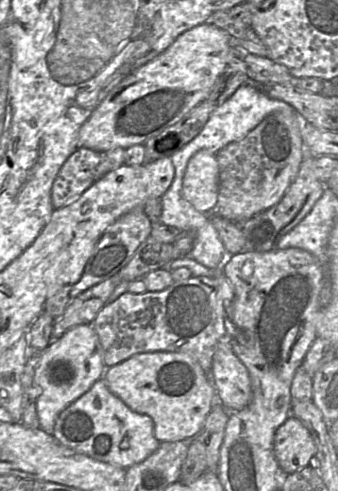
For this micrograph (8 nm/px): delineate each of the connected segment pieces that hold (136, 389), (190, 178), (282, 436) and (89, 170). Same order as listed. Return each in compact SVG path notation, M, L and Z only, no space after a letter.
M156 351L139 353L106 368L102 377L112 393L133 411L148 415L154 422L154 436L160 442L175 442L195 438L217 400L211 378L191 356L179 352Z
M200 150L188 161L182 193L195 210L211 214L219 194L219 166L216 155Z
M291 414L275 431L273 451L280 468L290 475L313 464L316 446L306 426Z
M78 148L62 165L53 182L51 198L54 209L71 203L105 174L124 163L124 148L106 151Z

